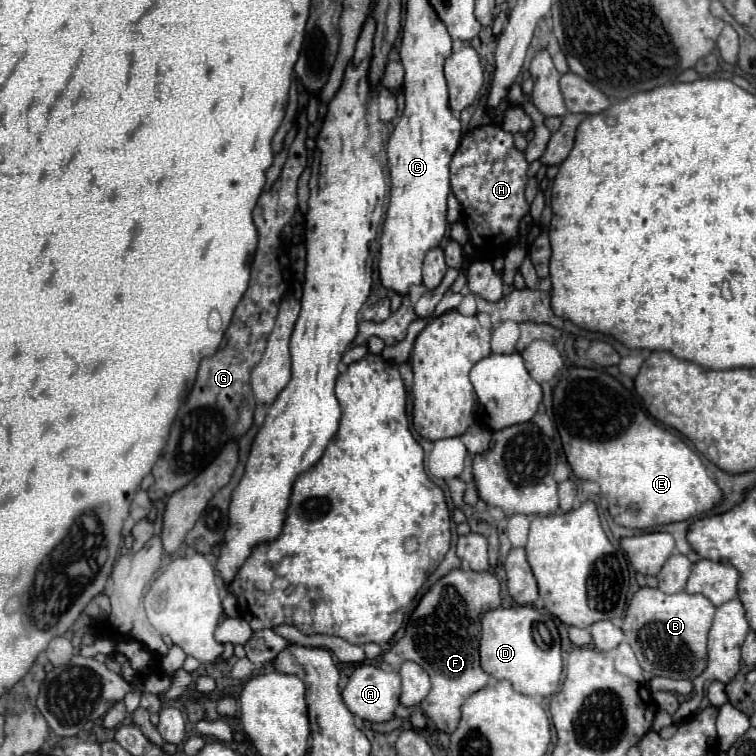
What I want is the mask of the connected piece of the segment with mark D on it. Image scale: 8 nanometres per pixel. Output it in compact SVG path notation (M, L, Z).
M533 606L495 608L481 618L481 668L499 678L509 680L517 692L525 696L551 696L559 690L563 658L561 638L553 620L547 620Z

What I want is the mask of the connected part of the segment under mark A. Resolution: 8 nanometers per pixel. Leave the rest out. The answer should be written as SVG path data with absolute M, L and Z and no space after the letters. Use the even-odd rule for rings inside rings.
M371 664L353 670L343 690L343 702L355 716L369 722L387 722L399 706L401 682L397 672L385 672Z

